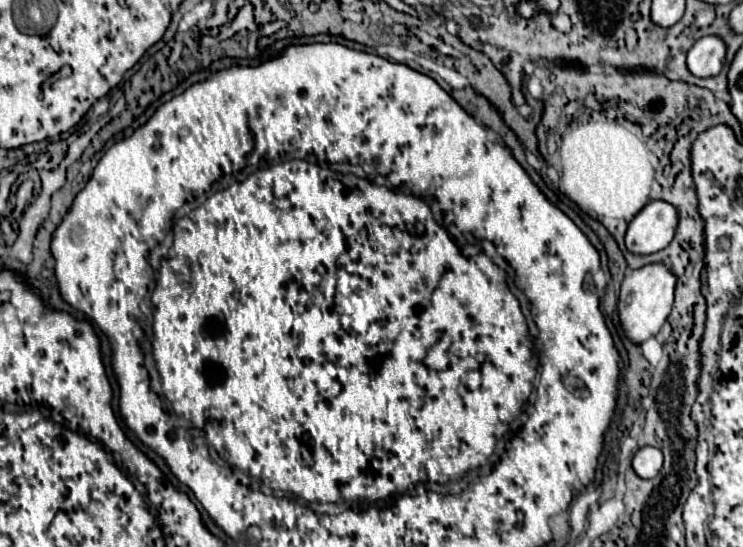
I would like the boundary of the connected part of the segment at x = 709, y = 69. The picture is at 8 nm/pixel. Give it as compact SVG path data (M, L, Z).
M702 37L688 51L686 65L696 77L714 77L726 63L726 43L720 37Z

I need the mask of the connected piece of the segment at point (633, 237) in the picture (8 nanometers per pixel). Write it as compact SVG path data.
M650 201L630 221L626 247L632 253L654 253L664 249L678 229L678 209L668 201Z

